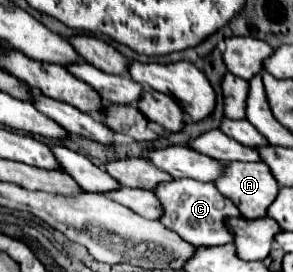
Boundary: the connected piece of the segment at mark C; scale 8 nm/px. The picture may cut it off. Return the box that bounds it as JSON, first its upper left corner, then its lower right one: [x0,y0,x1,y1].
[154,178,244,248]

